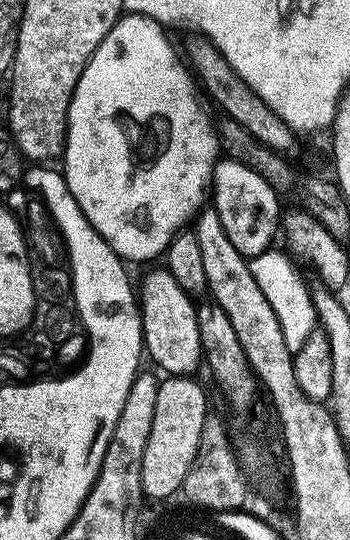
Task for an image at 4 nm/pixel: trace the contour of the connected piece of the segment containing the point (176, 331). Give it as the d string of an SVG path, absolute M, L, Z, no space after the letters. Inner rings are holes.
M165 268L148 271L142 278L142 286L140 282L137 287L136 297L138 311L142 314L142 345L149 361L151 358L159 371L166 370L162 372L170 376L193 375L193 370L204 362L200 328L196 328L198 308L195 299L176 284L176 276Z

